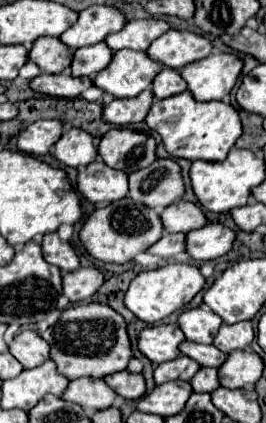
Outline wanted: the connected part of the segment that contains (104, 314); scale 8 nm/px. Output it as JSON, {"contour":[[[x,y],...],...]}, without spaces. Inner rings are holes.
{"contour":[[[86,303],[74,305],[62,311],[60,321],[46,329],[42,337],[52,347],[52,359],[58,365],[58,371],[68,379],[78,377],[106,377],[118,371],[124,371],[132,359],[132,347],[128,337],[128,327],[124,317],[104,303]]]}

